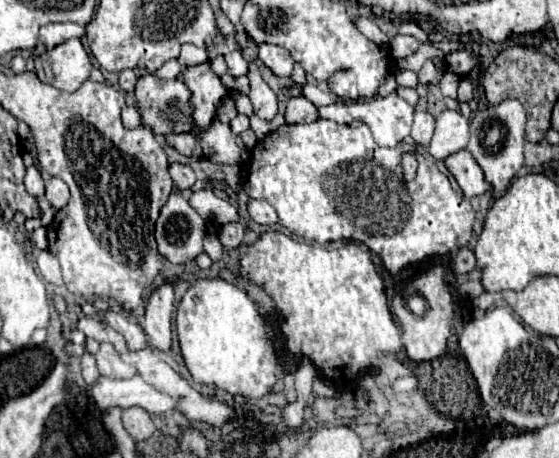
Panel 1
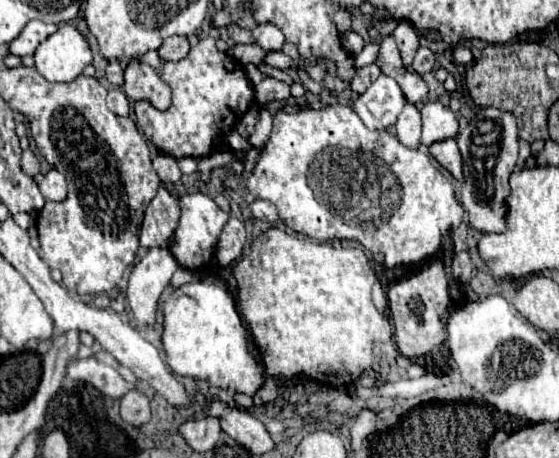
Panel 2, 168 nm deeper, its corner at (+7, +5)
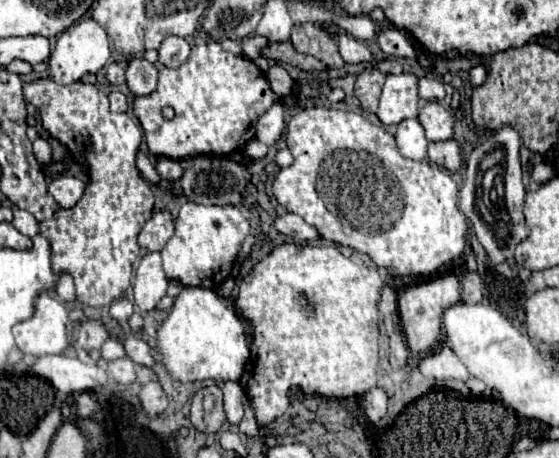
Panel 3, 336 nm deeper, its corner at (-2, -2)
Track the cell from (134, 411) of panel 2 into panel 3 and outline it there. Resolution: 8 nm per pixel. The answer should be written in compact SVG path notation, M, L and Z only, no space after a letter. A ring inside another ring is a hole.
M148 382L142 386L140 390L140 400L142 400L142 406L144 410L154 416L154 414L162 414L168 406L168 398L162 390L162 386L158 382Z

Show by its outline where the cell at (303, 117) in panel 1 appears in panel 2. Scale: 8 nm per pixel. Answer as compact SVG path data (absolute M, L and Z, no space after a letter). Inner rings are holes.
M267 77L263 79L259 85L255 85L255 99L259 105L265 105L269 101L283 101L283 99L289 99L291 93L289 93L289 85L287 83L281 83L273 77Z

